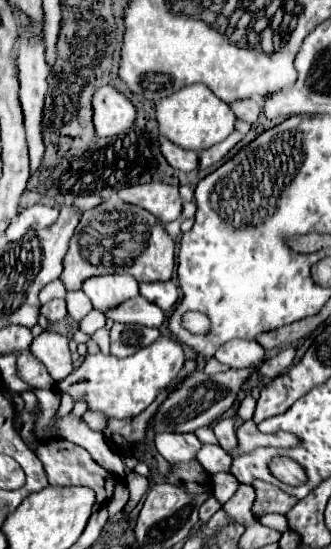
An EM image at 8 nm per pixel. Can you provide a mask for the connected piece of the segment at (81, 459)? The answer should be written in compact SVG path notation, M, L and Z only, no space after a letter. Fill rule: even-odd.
M58 438L58 440L42 442L38 446L36 454L38 454L40 462L44 464L48 482L52 486L88 486L88 488L92 488L96 492L96 502L98 504L106 504L112 498L114 484L108 484L109 481L111 482L112 474L110 477L110 473L96 464L92 460L90 453L84 449L78 449L75 445L64 440L64 438Z

